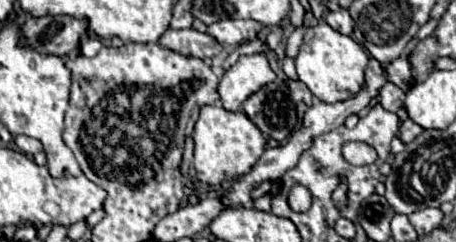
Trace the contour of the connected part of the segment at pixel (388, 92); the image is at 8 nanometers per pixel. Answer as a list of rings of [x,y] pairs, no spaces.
[[[387,83],[383,89],[381,89],[381,107],[385,107],[387,111],[397,111],[401,105],[403,105],[403,99],[405,99],[405,93],[395,85],[395,83]]]

